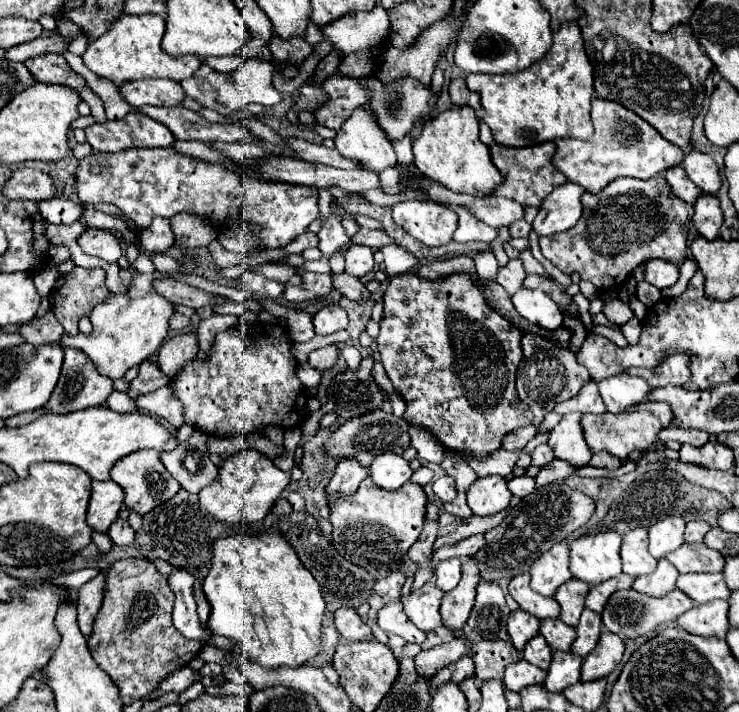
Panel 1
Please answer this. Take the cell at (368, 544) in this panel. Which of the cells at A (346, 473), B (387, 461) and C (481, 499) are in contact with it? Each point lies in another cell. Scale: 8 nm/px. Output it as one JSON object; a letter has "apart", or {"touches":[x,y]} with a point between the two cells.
{"A":{"touches":[350,493]},"B":{"touches":[384,487]},"C":"apart"}

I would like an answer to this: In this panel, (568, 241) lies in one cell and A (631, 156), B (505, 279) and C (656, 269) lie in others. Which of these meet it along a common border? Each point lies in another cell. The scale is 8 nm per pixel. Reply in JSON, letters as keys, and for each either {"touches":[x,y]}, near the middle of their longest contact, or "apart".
{"A":{"touches":[622,177]},"B":"apart","C":{"touches":[662,259]}}

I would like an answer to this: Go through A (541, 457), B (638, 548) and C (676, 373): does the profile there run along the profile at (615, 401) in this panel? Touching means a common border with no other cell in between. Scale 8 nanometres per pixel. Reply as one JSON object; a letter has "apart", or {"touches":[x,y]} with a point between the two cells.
{"A":"apart","B":"apart","C":{"touches":[641,377]}}

